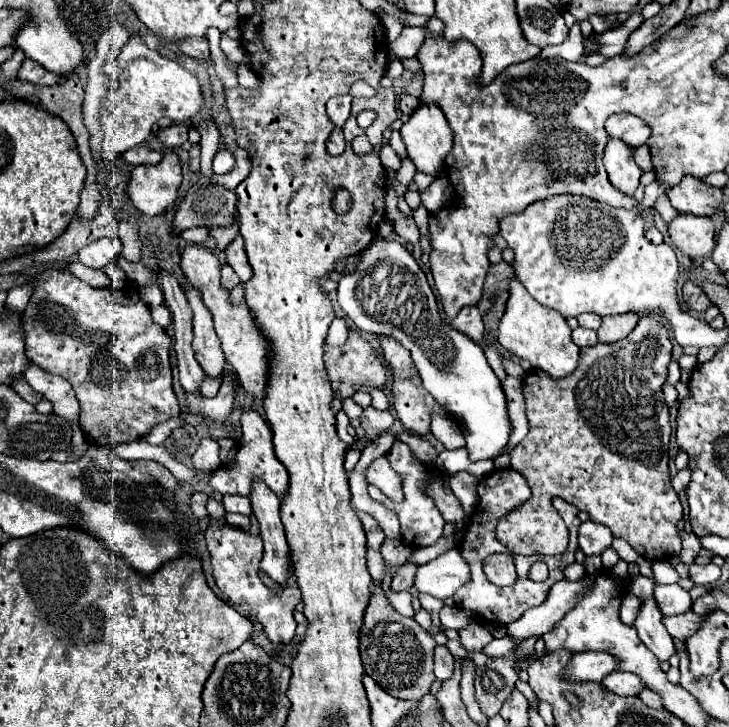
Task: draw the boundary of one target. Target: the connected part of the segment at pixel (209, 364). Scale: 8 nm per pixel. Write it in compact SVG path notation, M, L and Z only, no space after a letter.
M186 284L186 296L194 310L194 342L192 348L196 352L196 360L202 366L204 374L212 378L220 378L222 370L226 368L224 352L220 350L220 340L216 338L216 332L212 330L212 316L206 310L206 306L200 302L200 296L194 288Z

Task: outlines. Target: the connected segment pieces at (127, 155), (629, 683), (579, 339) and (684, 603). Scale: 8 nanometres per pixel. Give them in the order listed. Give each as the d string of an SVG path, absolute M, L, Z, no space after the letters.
M136 146L128 152L124 152L124 162L128 166L140 166L140 164L158 164L162 160L162 154L156 150L150 150L146 146Z
M612 672L600 682L600 686L604 686L606 690L610 690L618 696L634 696L636 692L640 692L644 688L640 678L636 678L636 674L628 674L628 672Z
M576 328L576 330L572 332L572 340L574 340L574 344L578 344L580 348L582 348L582 346L594 346L594 344L598 344L596 332L594 332L594 330L588 330L588 328Z
M680 584L656 586L654 598L664 616L676 616L676 614L684 614L692 610L692 598Z

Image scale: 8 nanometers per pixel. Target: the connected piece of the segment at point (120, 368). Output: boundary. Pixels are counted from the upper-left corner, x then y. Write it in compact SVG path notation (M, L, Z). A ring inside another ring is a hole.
M48 268L42 274L38 274L32 298L24 310L24 330L26 330L26 356L30 358L30 362L38 364L44 372L50 374L58 374L62 378L66 378L74 392L76 398L80 402L80 428L84 432L84 436L88 438L90 444L106 444L106 446L118 446L114 442L134 442L144 438L156 424L180 416L180 404L178 398L172 390L172 372L170 372L170 336L166 334L164 328L160 328L152 316L150 316L150 306L140 298L136 288L92 288L86 282L78 280L74 274L70 274L68 270L56 270L56 268Z

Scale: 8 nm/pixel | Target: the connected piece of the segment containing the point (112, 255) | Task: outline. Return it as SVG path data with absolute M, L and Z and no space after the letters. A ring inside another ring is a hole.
M100 238L84 246L78 254L78 260L90 268L104 268L106 264L120 258L122 244L118 238Z

